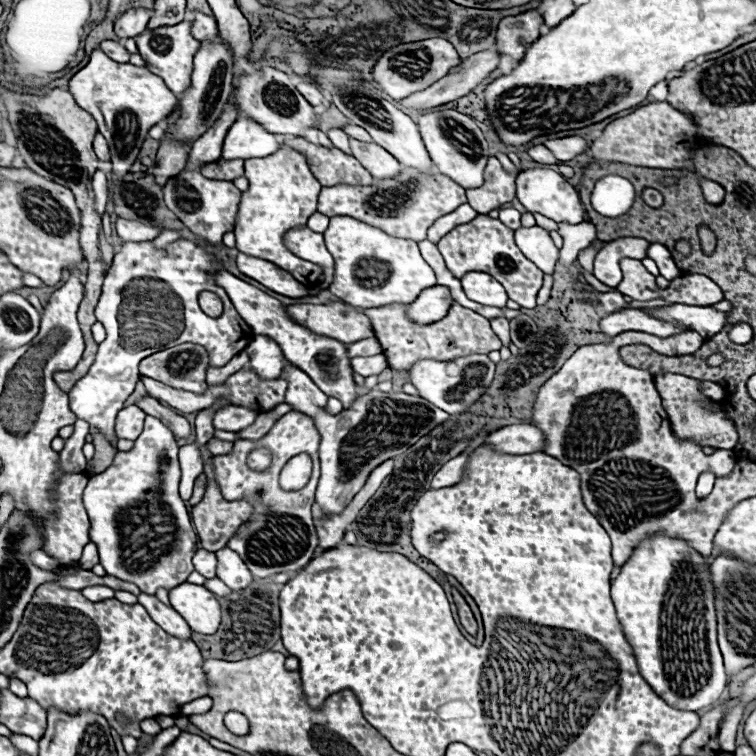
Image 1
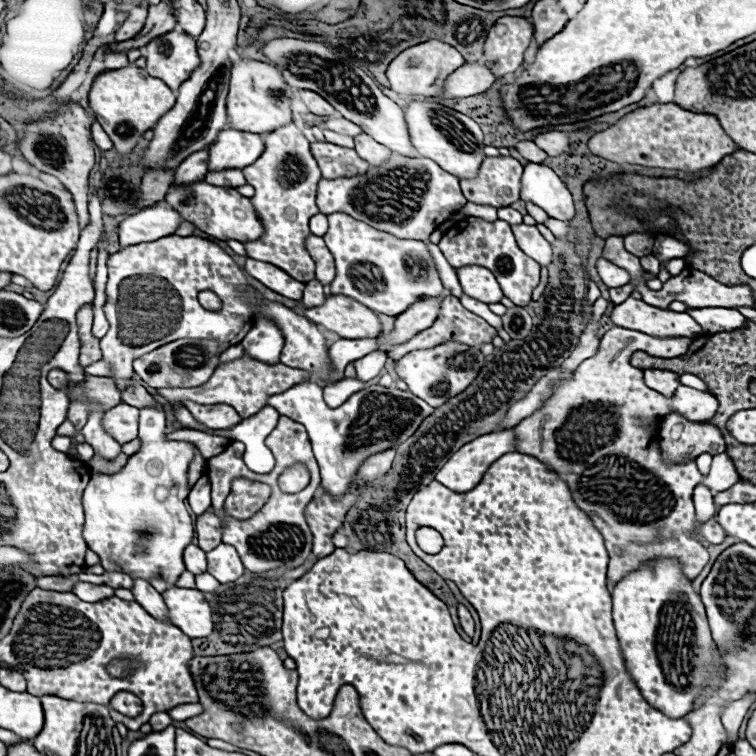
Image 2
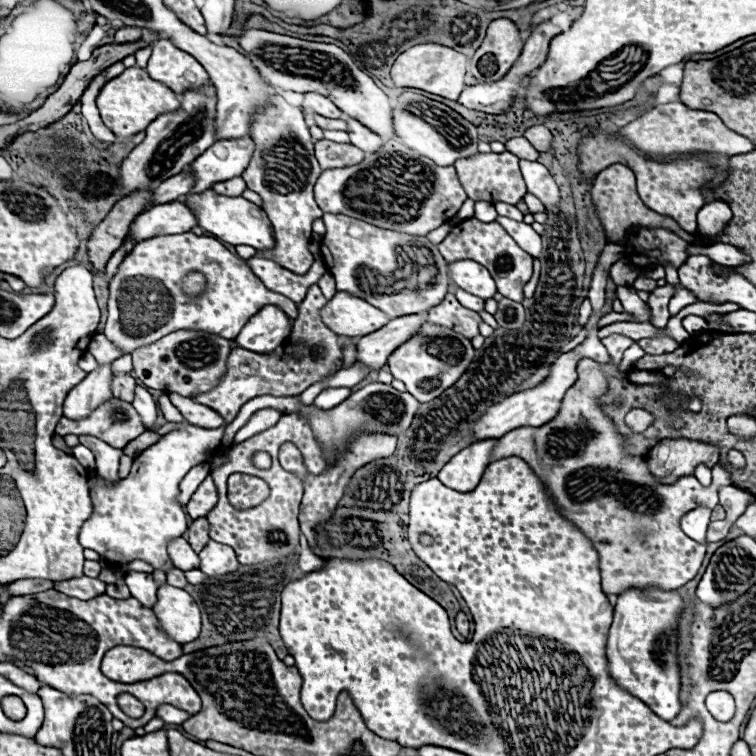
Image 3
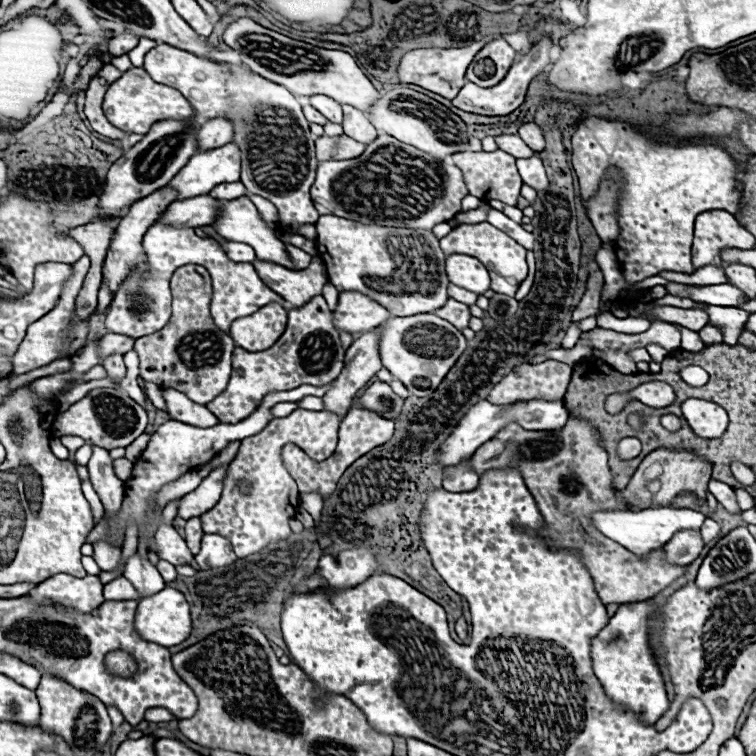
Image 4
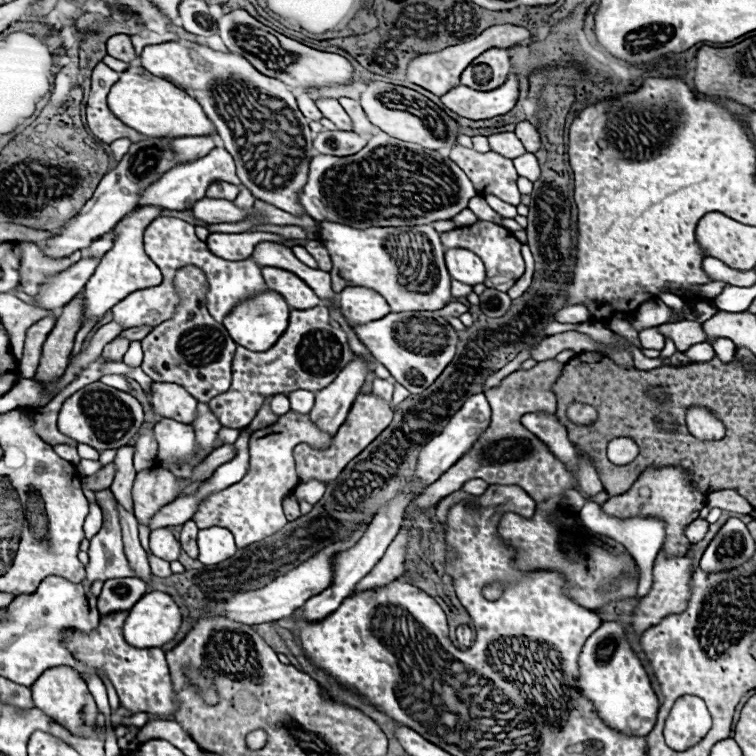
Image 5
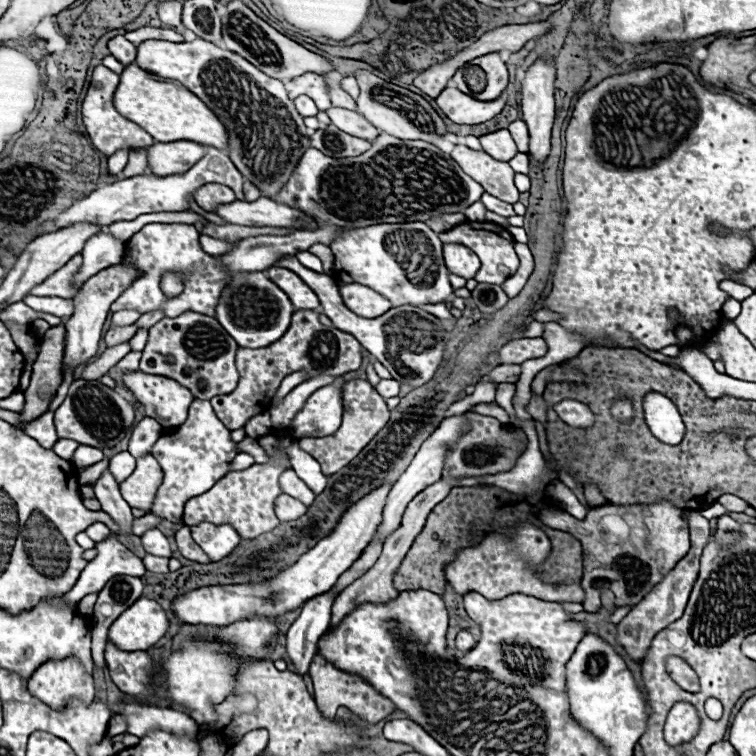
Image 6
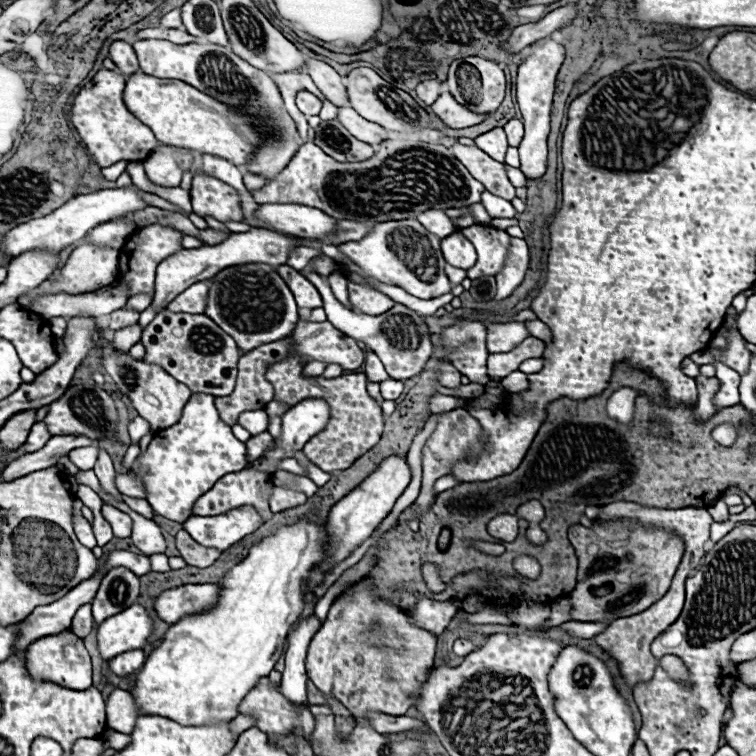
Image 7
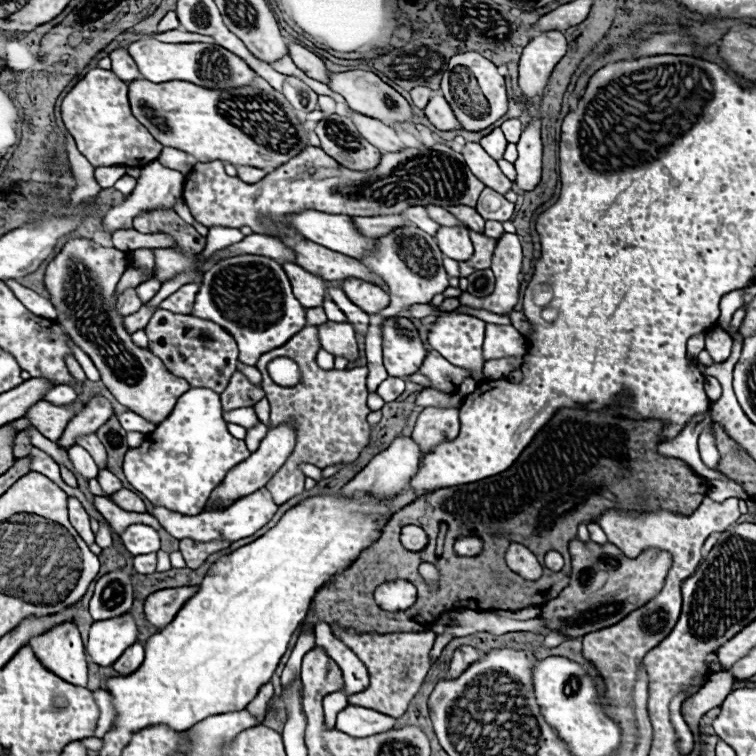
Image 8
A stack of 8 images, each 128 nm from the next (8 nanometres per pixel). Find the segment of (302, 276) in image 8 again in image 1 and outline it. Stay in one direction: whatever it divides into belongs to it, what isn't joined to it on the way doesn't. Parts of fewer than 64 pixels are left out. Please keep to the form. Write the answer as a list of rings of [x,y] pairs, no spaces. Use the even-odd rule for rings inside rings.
[[[240,252],[236,258],[236,264],[242,274],[258,280],[266,288],[270,288],[282,296],[288,296],[288,298],[308,296],[308,288],[304,284],[294,280],[288,272],[284,272],[282,268],[276,268],[276,264],[272,264],[268,260],[260,260],[260,258]]]

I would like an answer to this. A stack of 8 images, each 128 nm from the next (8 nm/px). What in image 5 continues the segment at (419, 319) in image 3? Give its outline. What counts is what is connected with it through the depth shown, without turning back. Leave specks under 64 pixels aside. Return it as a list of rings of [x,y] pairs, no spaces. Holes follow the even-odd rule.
[[[354,358],[332,384],[316,392],[314,408],[308,416],[312,416],[312,422],[328,434],[336,434],[340,424],[346,420],[348,410],[354,402],[354,398],[360,394],[360,388],[364,384],[366,374],[370,372],[370,364],[364,358]]]

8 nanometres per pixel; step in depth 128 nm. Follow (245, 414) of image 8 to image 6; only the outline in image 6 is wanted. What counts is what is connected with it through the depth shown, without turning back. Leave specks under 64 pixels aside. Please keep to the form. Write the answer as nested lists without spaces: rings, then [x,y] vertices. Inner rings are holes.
[[[262,412],[262,414],[252,416],[244,428],[246,428],[246,434],[248,434],[250,438],[254,438],[254,440],[258,440],[258,438],[264,436],[264,434],[270,434],[270,432],[272,432],[270,414],[268,414],[268,412]]]

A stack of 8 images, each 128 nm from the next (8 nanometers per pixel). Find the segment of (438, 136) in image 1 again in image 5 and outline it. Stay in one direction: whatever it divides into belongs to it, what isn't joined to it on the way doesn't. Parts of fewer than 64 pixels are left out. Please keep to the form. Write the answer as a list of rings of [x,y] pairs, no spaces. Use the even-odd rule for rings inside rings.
[[[370,80],[366,84],[366,88],[360,96],[360,102],[362,102],[362,108],[368,116],[368,120],[398,140],[420,144],[430,150],[444,148],[446,142],[434,138],[432,132],[422,124],[420,118],[416,118],[414,114],[404,112],[404,110],[390,110],[376,98],[378,94],[384,94],[390,90],[398,90],[398,86],[392,86],[386,82],[374,82],[374,80]]]

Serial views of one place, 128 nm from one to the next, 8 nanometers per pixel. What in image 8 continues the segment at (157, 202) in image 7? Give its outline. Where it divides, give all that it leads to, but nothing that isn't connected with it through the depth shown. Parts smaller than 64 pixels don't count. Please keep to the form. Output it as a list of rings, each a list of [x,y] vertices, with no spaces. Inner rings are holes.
[[[124,174],[124,176],[114,184],[114,188],[116,188],[118,192],[122,192],[124,196],[128,196],[134,186],[136,186],[136,178],[132,178],[132,176],[128,176],[128,174]]]

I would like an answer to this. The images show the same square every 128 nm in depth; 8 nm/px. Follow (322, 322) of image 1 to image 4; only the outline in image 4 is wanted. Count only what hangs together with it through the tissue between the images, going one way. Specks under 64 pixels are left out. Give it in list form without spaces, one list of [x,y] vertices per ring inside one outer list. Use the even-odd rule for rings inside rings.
[[[340,292],[340,298],[338,298],[338,308],[334,310],[334,326],[336,328],[342,328],[350,334],[356,334],[356,332],[370,332],[374,330],[376,326],[380,326],[382,322],[386,322],[390,318],[390,312],[376,304],[376,300],[360,294],[360,292]]]

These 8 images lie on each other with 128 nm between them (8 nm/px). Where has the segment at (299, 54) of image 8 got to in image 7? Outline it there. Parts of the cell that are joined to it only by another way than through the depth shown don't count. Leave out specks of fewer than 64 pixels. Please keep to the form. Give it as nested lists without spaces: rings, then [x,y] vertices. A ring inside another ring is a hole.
[[[306,58],[304,68],[310,74],[310,78],[314,80],[314,84],[324,92],[324,96],[332,104],[336,104],[336,106],[346,106],[348,104],[348,96],[346,96],[344,84],[342,84],[342,76],[332,66],[328,66],[322,60]]]

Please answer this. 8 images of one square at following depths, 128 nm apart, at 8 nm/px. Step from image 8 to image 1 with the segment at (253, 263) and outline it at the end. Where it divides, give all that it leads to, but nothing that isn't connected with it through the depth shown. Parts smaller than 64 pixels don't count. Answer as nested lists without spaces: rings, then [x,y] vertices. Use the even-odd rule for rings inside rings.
[[[256,334],[244,350],[250,356],[250,368],[258,372],[262,378],[274,380],[280,376],[282,366],[284,366],[282,364],[284,354],[280,352],[280,346],[272,342],[268,336]]]

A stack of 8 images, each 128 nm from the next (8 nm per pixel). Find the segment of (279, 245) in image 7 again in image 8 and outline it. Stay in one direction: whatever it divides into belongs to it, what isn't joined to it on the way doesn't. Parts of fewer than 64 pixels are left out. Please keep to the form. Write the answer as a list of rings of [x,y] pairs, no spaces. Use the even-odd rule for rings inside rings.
[[[154,248],[152,252],[154,252],[156,268],[158,268],[158,274],[154,278],[158,278],[160,282],[166,282],[172,276],[184,272],[186,268],[194,266],[198,260],[198,256],[184,256],[182,252],[168,250],[168,248]]]

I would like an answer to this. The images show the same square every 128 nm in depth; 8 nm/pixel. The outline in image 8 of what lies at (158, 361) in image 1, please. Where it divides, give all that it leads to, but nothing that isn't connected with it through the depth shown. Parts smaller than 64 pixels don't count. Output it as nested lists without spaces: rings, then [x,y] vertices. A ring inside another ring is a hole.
[[[158,308],[146,326],[146,334],[150,338],[148,348],[158,358],[162,358],[162,362],[174,376],[188,380],[192,388],[210,388],[220,394],[228,386],[232,372],[236,372],[236,340],[224,328],[210,320],[200,320],[190,314],[172,314],[168,310]]]

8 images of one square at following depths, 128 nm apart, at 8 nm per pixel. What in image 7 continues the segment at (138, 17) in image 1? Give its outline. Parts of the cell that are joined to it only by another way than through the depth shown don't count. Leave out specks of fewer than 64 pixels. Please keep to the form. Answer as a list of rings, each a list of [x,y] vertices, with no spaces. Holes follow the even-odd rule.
[[[120,40],[114,42],[114,44],[110,46],[110,58],[112,58],[112,62],[116,64],[116,68],[118,68],[124,76],[132,76],[132,74],[136,74],[136,72],[140,70],[132,46],[126,44],[126,42],[120,42]]]

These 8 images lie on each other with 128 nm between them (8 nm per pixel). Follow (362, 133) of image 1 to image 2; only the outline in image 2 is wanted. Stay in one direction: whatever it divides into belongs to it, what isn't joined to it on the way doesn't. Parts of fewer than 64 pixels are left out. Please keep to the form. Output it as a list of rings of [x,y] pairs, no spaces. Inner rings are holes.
[[[328,118],[326,122],[322,122],[322,128],[326,130],[334,130],[338,134],[348,134],[348,136],[358,136],[362,130],[360,126],[354,126],[352,122],[348,122],[346,118]]]

